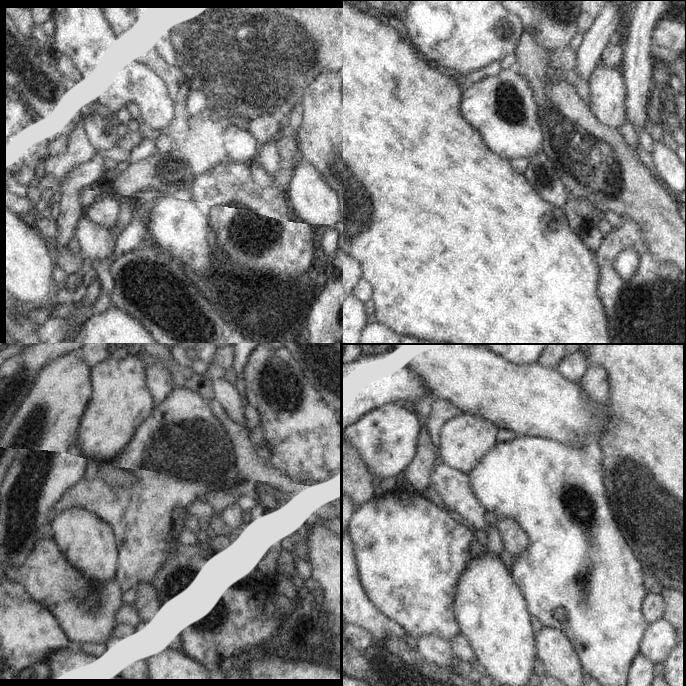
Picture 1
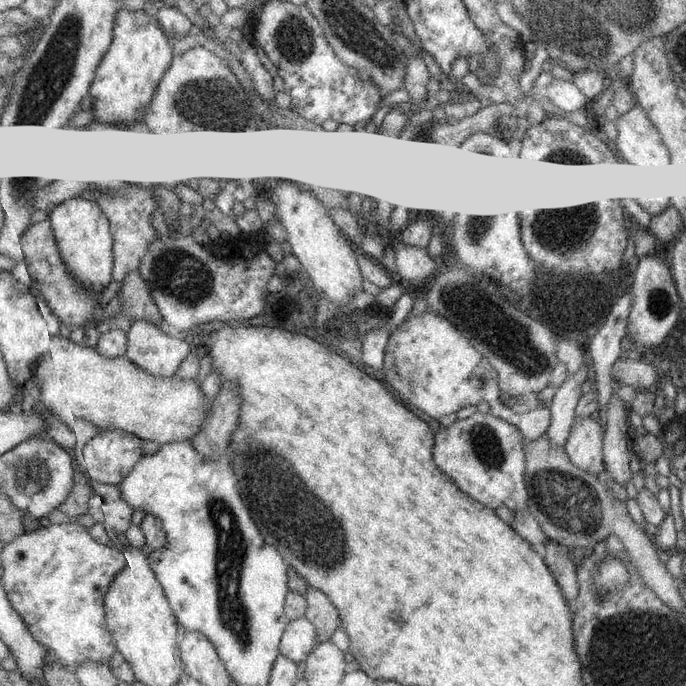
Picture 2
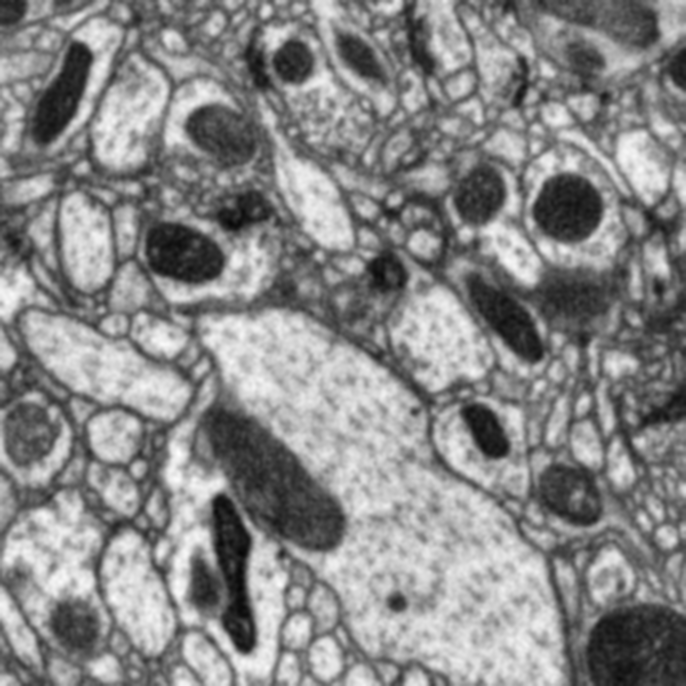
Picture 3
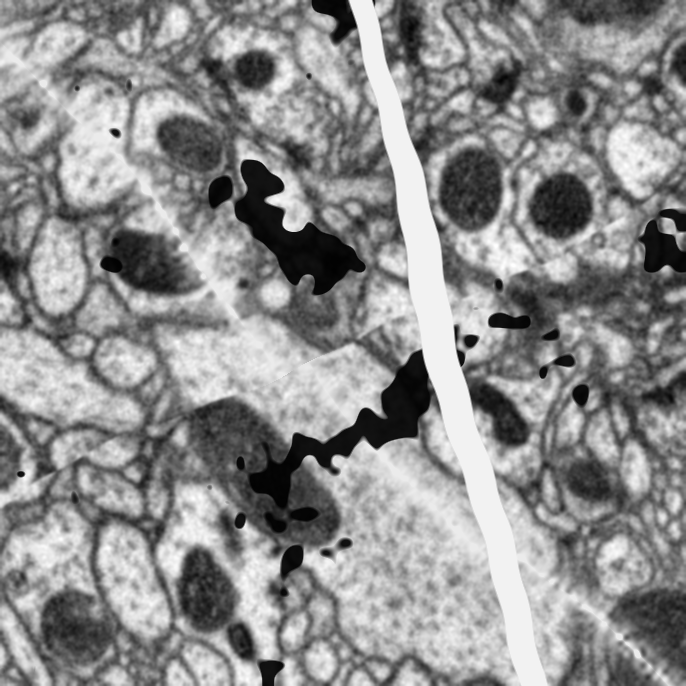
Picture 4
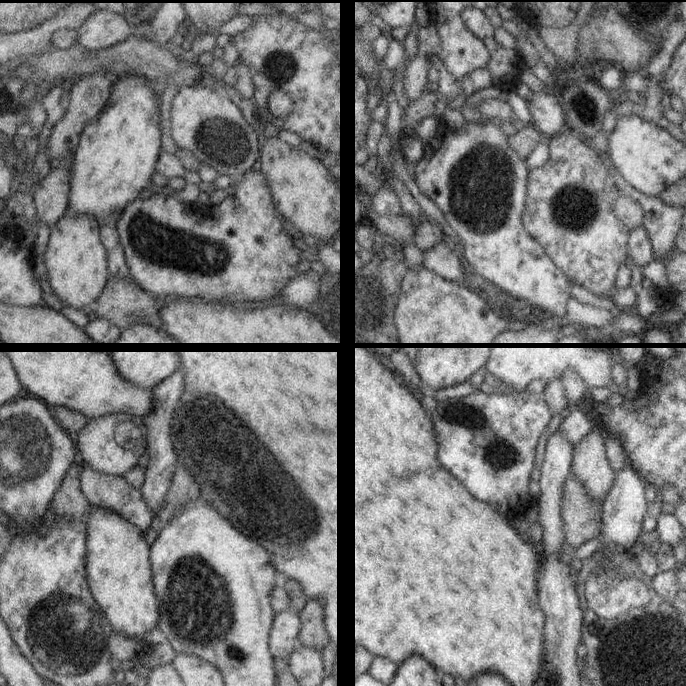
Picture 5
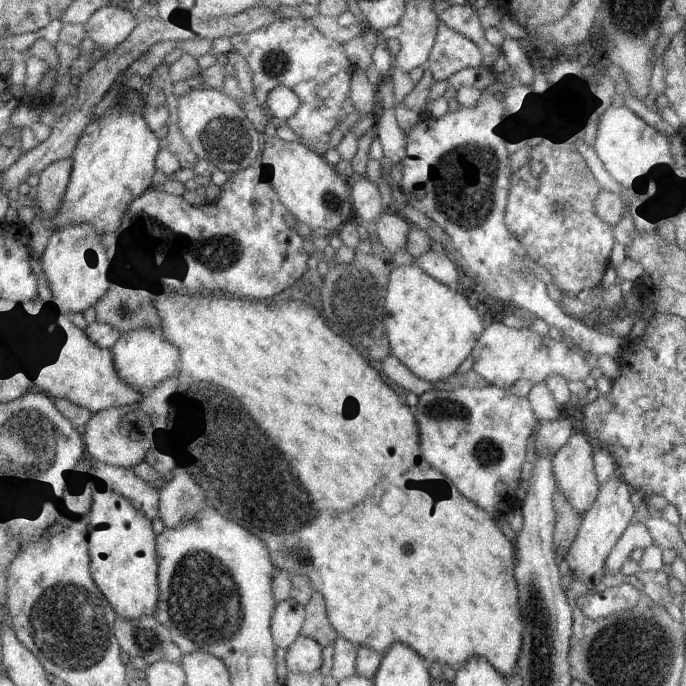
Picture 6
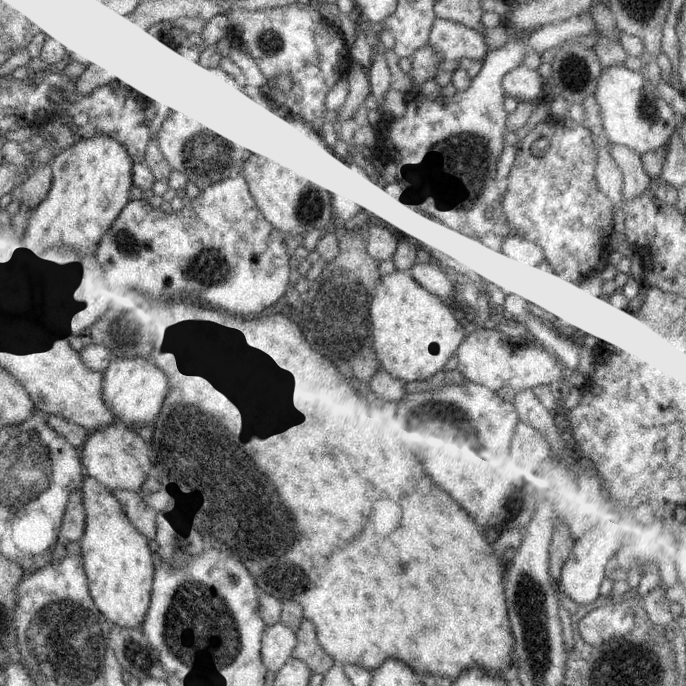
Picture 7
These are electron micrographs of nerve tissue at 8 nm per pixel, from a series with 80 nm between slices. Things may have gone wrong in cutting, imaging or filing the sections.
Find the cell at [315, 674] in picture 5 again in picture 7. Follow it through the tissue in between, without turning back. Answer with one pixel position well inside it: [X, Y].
[290, 682]

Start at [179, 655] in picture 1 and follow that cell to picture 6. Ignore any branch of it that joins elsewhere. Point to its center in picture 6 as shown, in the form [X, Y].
[142, 358]

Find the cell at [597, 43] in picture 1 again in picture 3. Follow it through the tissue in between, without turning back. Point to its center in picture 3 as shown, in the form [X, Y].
[556, 428]

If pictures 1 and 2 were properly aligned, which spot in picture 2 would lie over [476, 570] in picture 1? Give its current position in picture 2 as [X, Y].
[129, 590]

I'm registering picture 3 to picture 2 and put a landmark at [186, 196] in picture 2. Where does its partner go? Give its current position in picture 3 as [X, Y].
[190, 180]

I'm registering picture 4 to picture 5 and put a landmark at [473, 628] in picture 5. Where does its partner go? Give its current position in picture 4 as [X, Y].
[465, 626]

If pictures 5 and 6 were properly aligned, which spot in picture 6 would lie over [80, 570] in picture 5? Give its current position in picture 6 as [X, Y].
[86, 561]

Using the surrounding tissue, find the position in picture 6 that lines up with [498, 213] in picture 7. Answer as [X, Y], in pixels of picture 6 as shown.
[498, 229]

